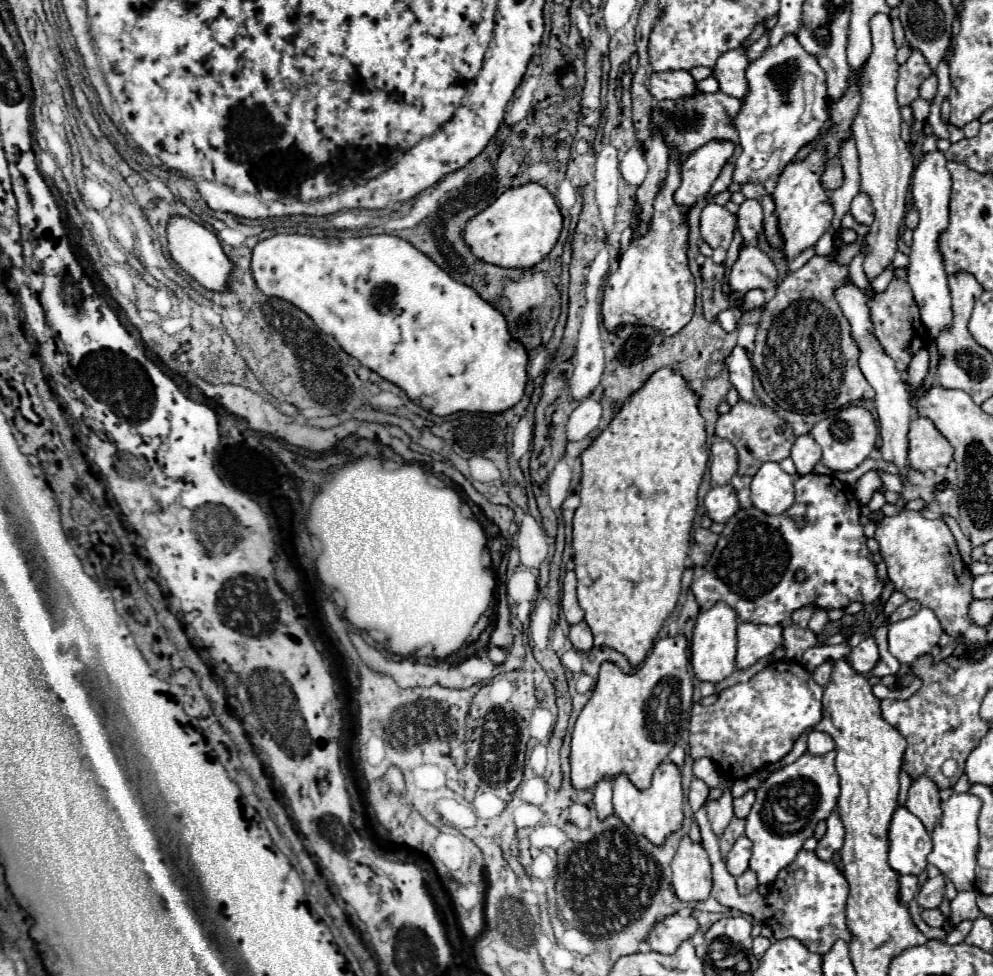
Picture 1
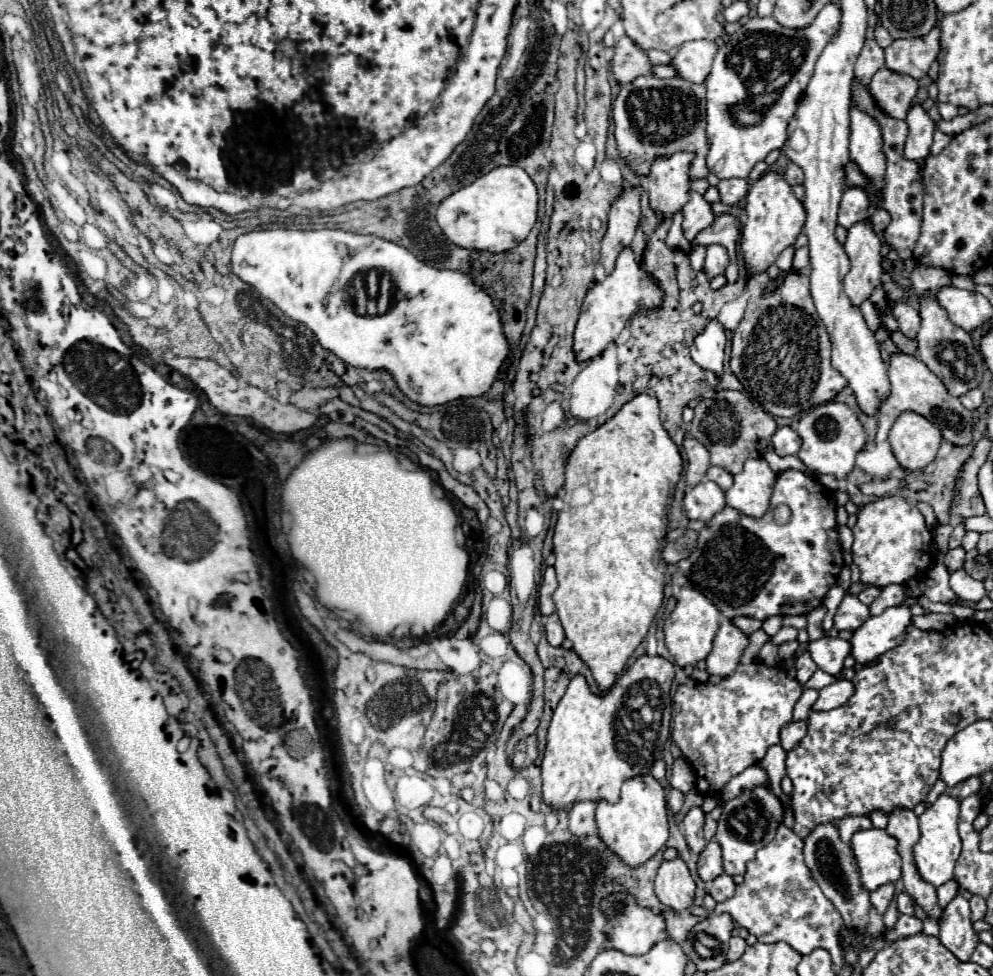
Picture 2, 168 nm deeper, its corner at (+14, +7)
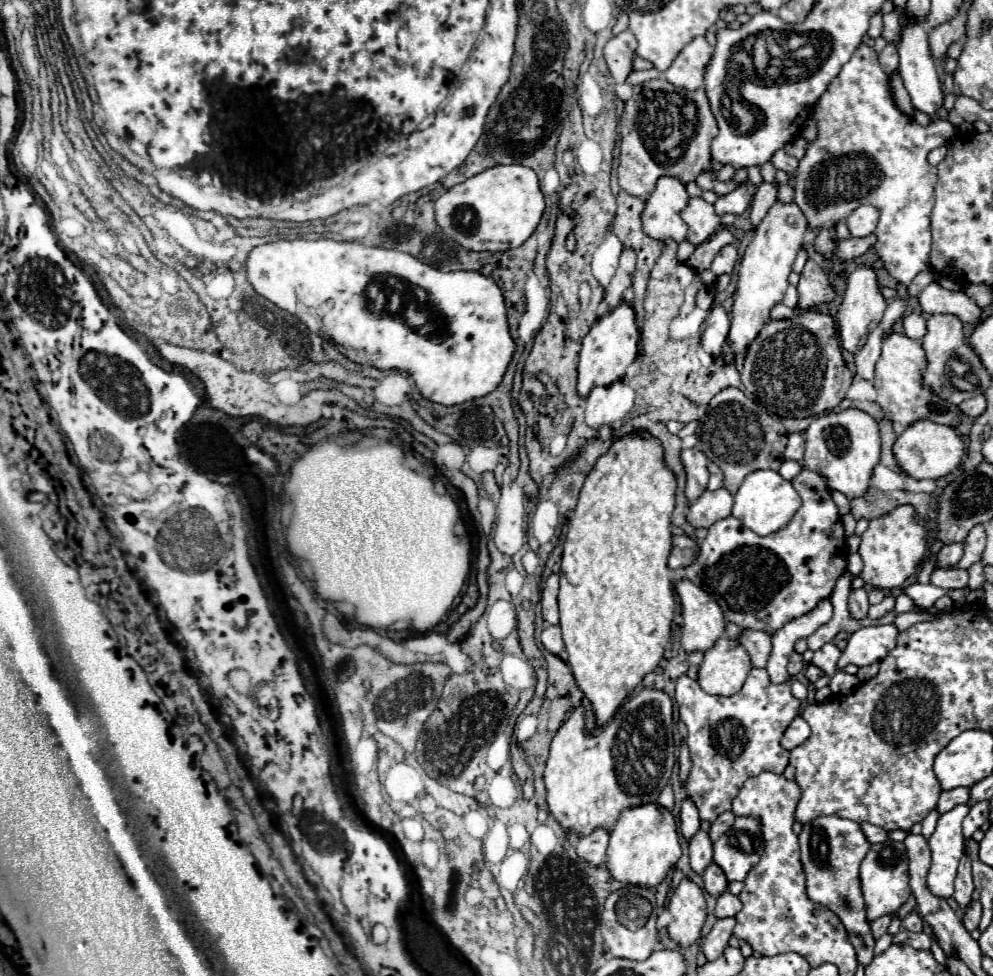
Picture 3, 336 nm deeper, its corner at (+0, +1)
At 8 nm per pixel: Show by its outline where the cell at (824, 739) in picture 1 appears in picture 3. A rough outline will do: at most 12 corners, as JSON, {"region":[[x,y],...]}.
{"region":[[796,716],[784,730],[780,744],[792,750],[810,734],[804,718]]}

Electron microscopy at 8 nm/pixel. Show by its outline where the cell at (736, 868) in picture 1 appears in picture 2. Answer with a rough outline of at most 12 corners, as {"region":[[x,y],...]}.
{"region":[[710,840],[698,860],[704,882],[724,872],[722,848]]}

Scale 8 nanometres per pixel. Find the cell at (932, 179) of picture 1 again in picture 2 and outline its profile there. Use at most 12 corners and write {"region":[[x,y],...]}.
{"region":[[912,106],[904,158],[918,166],[930,156],[934,122]]}

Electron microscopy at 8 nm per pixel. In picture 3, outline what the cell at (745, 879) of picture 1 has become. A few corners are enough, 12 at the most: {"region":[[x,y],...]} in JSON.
{"region":[[724,892],[716,902],[716,918],[736,916],[740,898]]}

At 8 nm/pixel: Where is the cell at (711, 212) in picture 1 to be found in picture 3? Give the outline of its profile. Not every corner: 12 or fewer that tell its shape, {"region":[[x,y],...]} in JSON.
{"region":[[690,198],[680,216],[686,240],[706,242],[720,226],[714,206]]}

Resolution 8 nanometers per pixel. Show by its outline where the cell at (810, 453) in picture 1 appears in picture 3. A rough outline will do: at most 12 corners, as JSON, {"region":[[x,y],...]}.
{"region":[[790,434],[784,460],[800,462],[804,436]]}

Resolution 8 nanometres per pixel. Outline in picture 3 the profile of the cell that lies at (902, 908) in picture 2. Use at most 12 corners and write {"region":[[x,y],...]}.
{"region":[[916,912],[902,920],[902,928],[922,932],[922,918]]}

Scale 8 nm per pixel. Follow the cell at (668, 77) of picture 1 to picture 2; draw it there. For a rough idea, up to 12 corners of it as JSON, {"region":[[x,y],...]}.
{"region":[[628,36],[616,42],[612,74],[620,84],[652,76],[646,52]]}

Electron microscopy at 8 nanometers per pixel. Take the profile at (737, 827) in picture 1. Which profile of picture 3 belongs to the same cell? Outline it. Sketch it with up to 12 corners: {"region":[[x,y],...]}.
{"region":[[724,812],[710,828],[710,840],[716,842],[734,824],[734,814]]}

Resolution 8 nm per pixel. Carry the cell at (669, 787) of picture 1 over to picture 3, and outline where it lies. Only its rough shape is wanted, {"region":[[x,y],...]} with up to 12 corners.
{"region":[[624,810],[606,868],[618,882],[658,886],[682,852],[672,812]]}

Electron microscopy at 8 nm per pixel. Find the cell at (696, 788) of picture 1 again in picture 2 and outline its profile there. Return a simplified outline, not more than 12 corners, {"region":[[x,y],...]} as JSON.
{"region":[[672,788],[668,808],[678,812],[684,804],[684,792]]}

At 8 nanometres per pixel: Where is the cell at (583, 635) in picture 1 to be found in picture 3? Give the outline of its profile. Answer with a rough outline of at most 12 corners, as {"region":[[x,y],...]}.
{"region":[[546,626],[540,642],[550,654],[560,654],[560,628]]}

